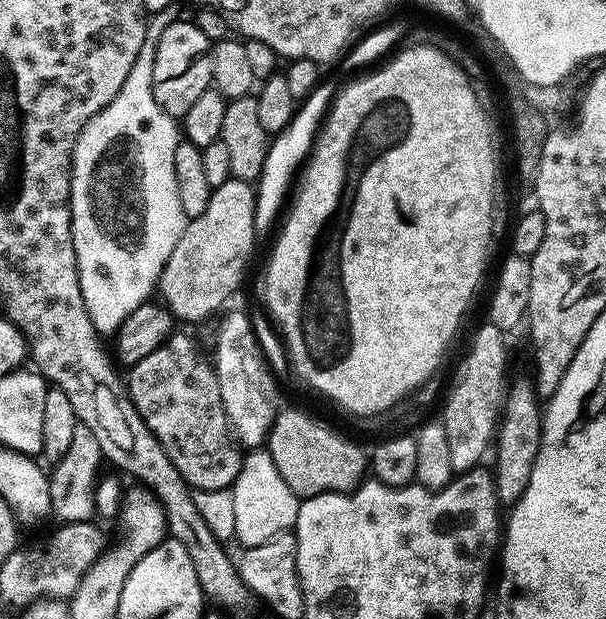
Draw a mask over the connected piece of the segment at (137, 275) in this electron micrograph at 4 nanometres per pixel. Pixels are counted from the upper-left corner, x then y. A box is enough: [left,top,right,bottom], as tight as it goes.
[70,42,188,334]

